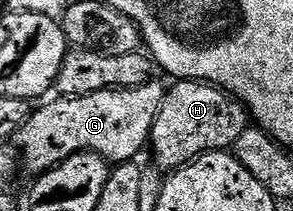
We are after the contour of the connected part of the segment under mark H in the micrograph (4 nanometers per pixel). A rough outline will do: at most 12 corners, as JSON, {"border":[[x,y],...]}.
{"border":[[216,85],[165,90],[150,132],[153,164],[229,150],[243,110]]}

